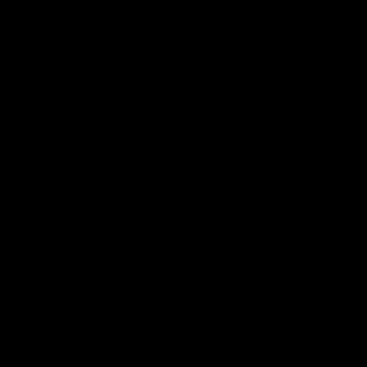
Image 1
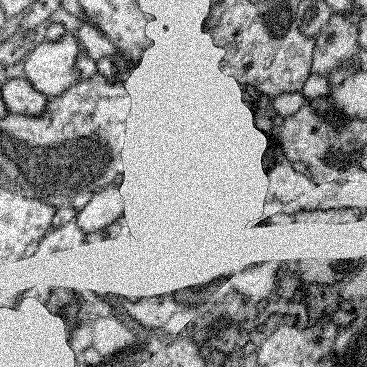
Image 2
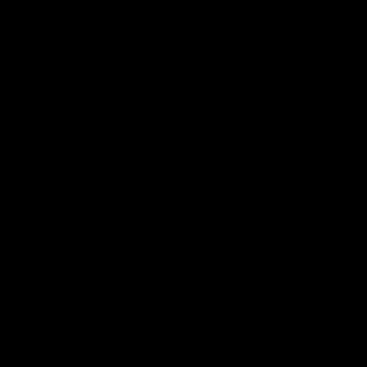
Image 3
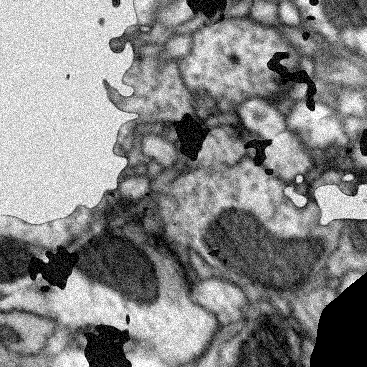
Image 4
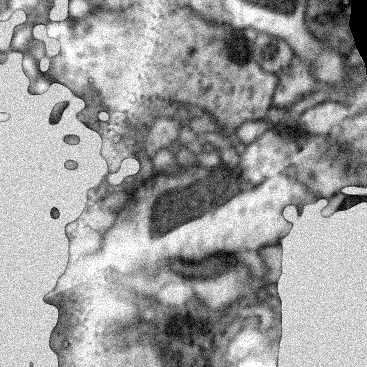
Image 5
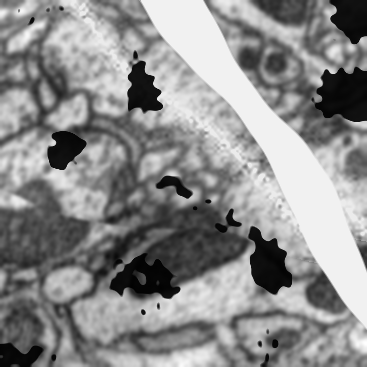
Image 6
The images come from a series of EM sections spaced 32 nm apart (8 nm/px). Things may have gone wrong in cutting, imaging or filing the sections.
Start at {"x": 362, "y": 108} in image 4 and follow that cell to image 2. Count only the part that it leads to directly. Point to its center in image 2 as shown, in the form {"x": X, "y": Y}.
{"x": 12, "y": 1}

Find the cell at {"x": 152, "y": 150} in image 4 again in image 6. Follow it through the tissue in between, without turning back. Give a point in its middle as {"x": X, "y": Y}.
{"x": 155, "y": 162}

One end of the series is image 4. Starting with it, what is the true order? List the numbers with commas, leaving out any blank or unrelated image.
4, 6, 5, 2

